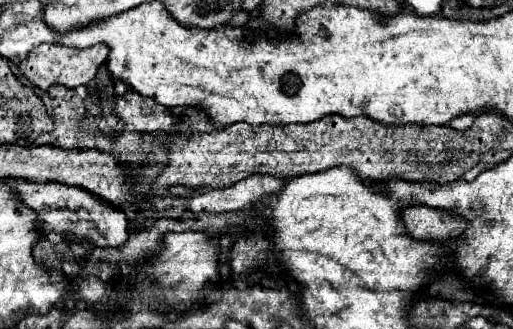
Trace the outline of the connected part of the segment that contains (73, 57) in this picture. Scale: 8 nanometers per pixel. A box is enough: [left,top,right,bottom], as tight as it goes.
[17,44,109,90]

